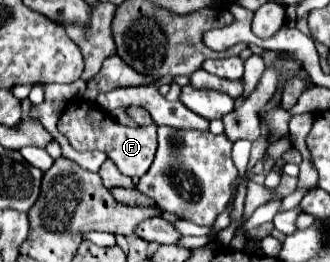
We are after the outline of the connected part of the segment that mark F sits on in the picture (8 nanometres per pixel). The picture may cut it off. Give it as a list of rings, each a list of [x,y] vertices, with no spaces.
[[[72,99],[68,101],[60,121],[58,121],[58,129],[60,133],[64,133],[68,137],[68,141],[72,143],[72,147],[76,151],[104,151],[108,155],[108,159],[114,161],[114,165],[120,169],[120,173],[128,175],[128,177],[142,177],[152,161],[154,161],[154,153],[156,153],[156,129],[158,125],[142,125],[142,127],[126,127],[122,123],[118,123],[116,119],[112,119],[106,111],[102,111],[100,107],[96,107],[96,103],[86,101],[86,99]]]

